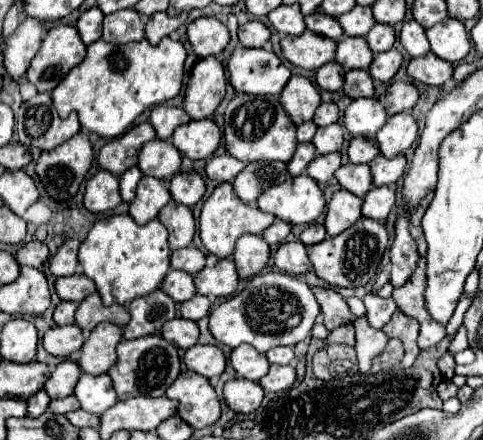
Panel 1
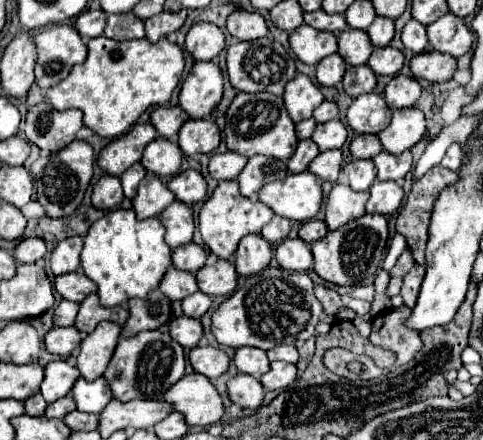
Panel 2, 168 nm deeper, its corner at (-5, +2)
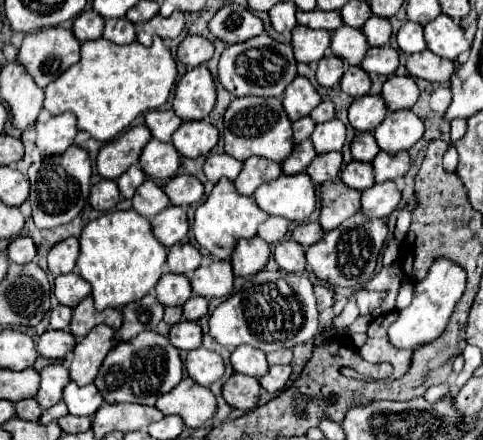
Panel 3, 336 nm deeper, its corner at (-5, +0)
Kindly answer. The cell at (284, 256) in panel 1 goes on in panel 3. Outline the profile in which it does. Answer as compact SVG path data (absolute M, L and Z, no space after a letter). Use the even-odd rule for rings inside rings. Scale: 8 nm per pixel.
M294 240L276 244L274 260L280 266L280 270L284 270L284 272L304 272L306 270L304 248L298 246L298 242L294 242Z

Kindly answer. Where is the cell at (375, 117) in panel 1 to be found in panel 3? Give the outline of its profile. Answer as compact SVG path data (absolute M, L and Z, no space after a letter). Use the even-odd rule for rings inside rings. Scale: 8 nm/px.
M366 94L362 98L356 98L352 106L348 108L348 120L350 126L358 132L374 132L376 126L386 118L388 110L380 96Z

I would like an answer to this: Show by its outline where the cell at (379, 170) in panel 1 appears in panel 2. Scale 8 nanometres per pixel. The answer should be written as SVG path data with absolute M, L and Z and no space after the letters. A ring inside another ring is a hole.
M382 150L378 156L372 158L378 170L378 180L400 180L404 178L412 168L412 154L406 150L400 156L394 156L386 150Z

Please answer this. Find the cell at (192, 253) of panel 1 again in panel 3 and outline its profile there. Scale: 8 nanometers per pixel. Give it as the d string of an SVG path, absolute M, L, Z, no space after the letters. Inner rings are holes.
M188 242L182 244L174 244L168 250L168 260L166 260L166 268L172 274L184 274L184 276L192 276L194 270L200 266L200 252L198 248L194 248Z

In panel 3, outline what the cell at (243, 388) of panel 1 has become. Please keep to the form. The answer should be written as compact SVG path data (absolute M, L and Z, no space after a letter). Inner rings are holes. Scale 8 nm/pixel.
M232 374L224 386L222 386L222 396L224 400L238 410L252 410L258 404L258 396L260 396L260 384L256 378L252 376L244 376L244 374Z

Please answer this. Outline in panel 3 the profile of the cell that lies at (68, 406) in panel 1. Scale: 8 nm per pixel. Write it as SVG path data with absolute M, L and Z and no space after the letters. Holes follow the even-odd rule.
M60 402L60 404L56 404L56 406L48 408L48 410L44 410L44 412L42 412L42 416L40 416L40 422L42 422L42 424L50 424L50 422L54 422L54 420L58 420L58 418L66 416L66 414L68 414L66 404L64 404L64 402Z

